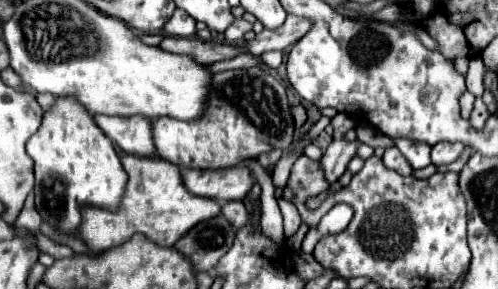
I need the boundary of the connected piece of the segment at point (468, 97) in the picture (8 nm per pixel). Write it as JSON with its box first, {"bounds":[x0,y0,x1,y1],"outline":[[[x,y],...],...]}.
{"bounds":[460,92,474,118],"outline":[[[464,92],[460,96],[460,108],[462,108],[462,118],[470,118],[472,114],[472,106],[474,106],[474,94],[472,92]]]}

